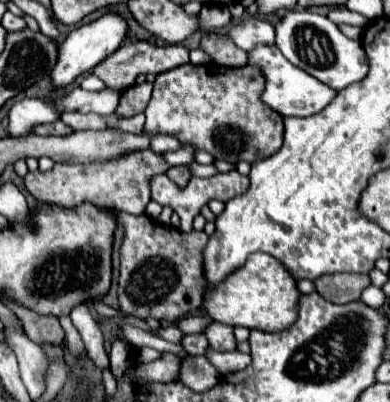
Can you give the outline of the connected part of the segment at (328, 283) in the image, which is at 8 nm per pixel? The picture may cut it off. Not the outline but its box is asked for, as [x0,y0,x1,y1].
[315,273,371,303]

